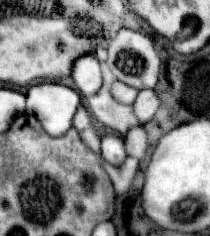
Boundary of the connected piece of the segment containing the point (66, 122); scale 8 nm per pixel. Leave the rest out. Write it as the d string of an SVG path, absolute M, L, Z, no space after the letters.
M40 83L28 89L26 111L36 115L44 131L52 137L64 135L72 127L72 117L82 105L82 97L60 83Z

